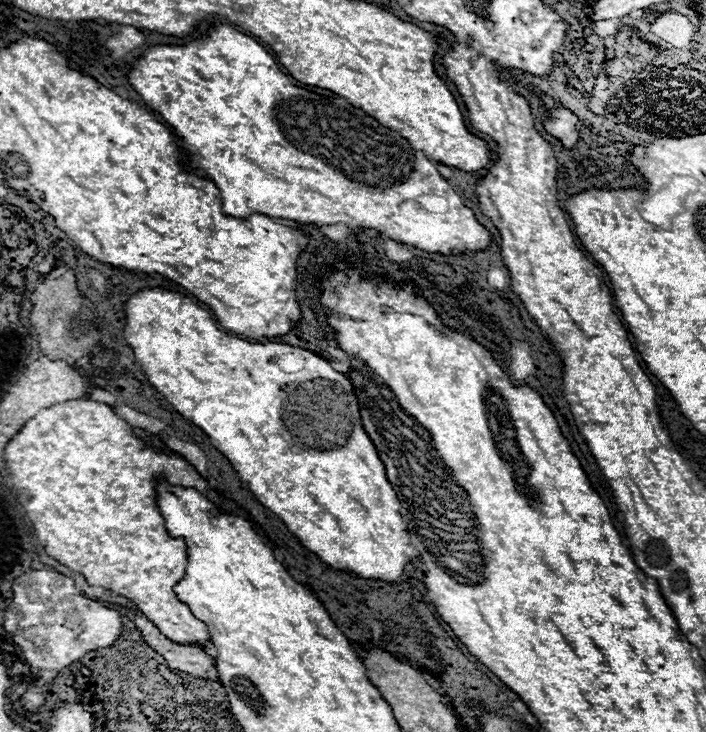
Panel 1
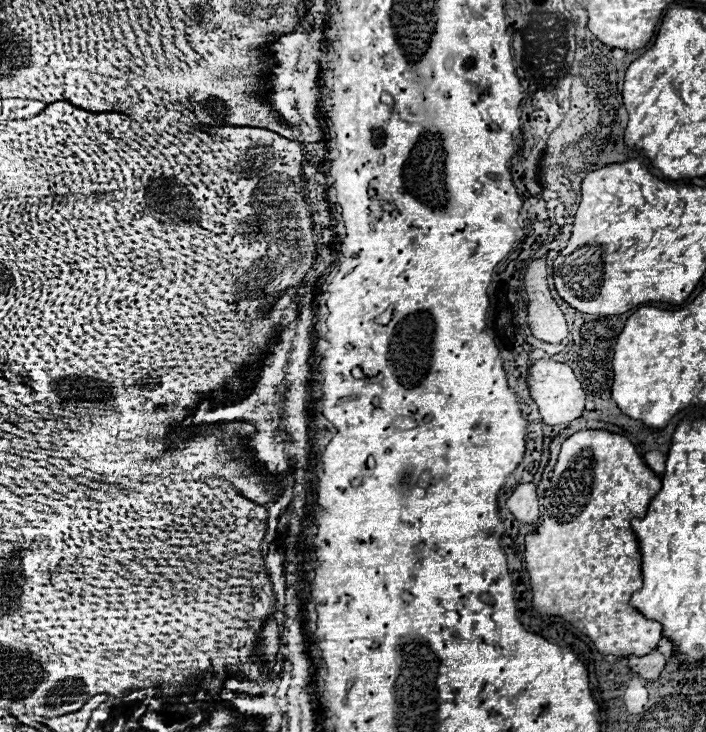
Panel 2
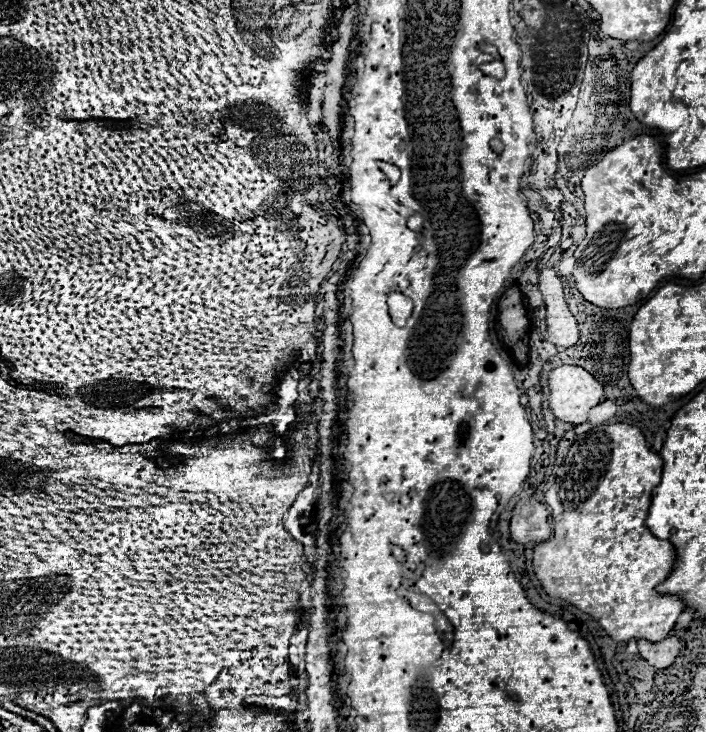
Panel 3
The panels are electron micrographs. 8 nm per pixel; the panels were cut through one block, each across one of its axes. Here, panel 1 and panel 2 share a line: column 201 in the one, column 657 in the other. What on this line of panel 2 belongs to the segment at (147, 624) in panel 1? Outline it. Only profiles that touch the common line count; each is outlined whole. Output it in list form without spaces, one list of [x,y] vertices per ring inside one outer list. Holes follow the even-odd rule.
[[[654,650],[646,656],[630,656],[628,660],[630,660],[630,666],[632,666],[632,672],[646,678],[648,682],[656,680],[666,666],[666,658],[658,650]]]

